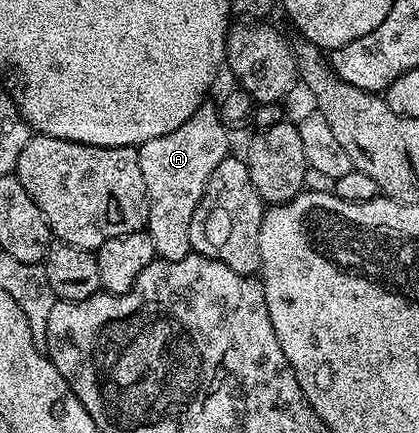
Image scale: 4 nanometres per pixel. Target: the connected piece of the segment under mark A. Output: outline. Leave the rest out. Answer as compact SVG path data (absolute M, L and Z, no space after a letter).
M202 103L194 115L175 129L175 133L155 137L137 147L139 169L143 169L143 185L147 185L149 198L147 230L158 259L179 261L190 255L191 217L195 217L203 189L207 189L207 181L211 173L215 173L215 165L230 154L230 132L221 124L218 108L214 104L212 107L211 103Z

